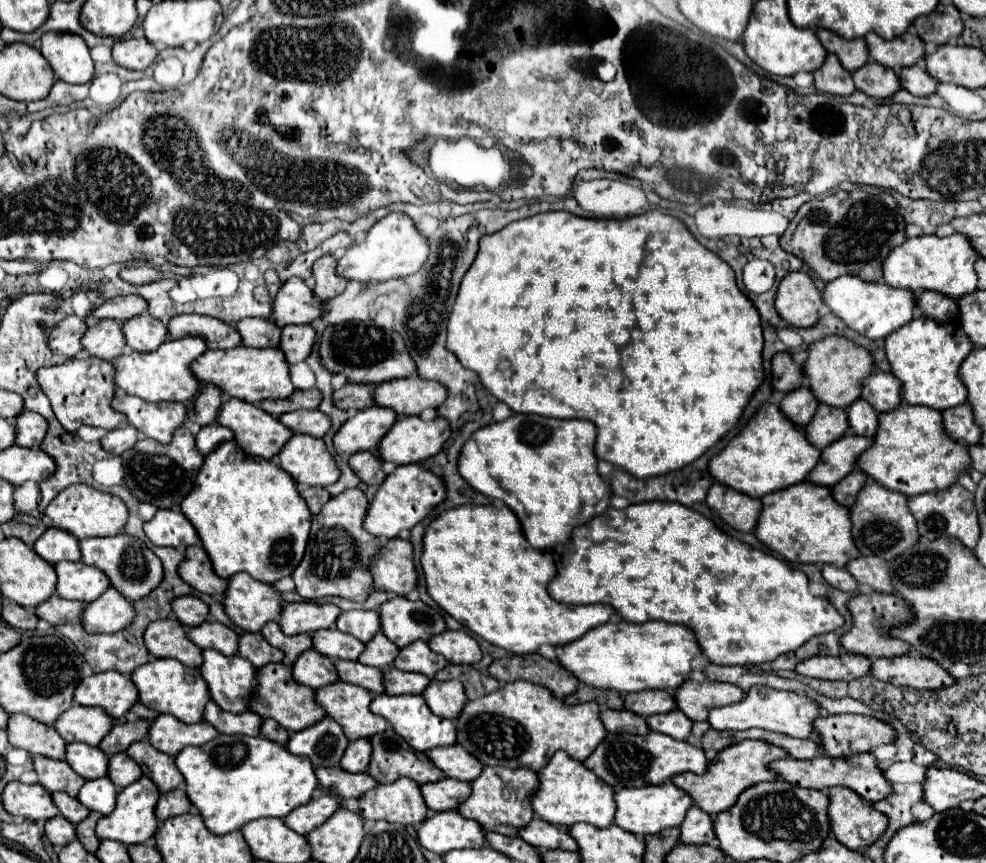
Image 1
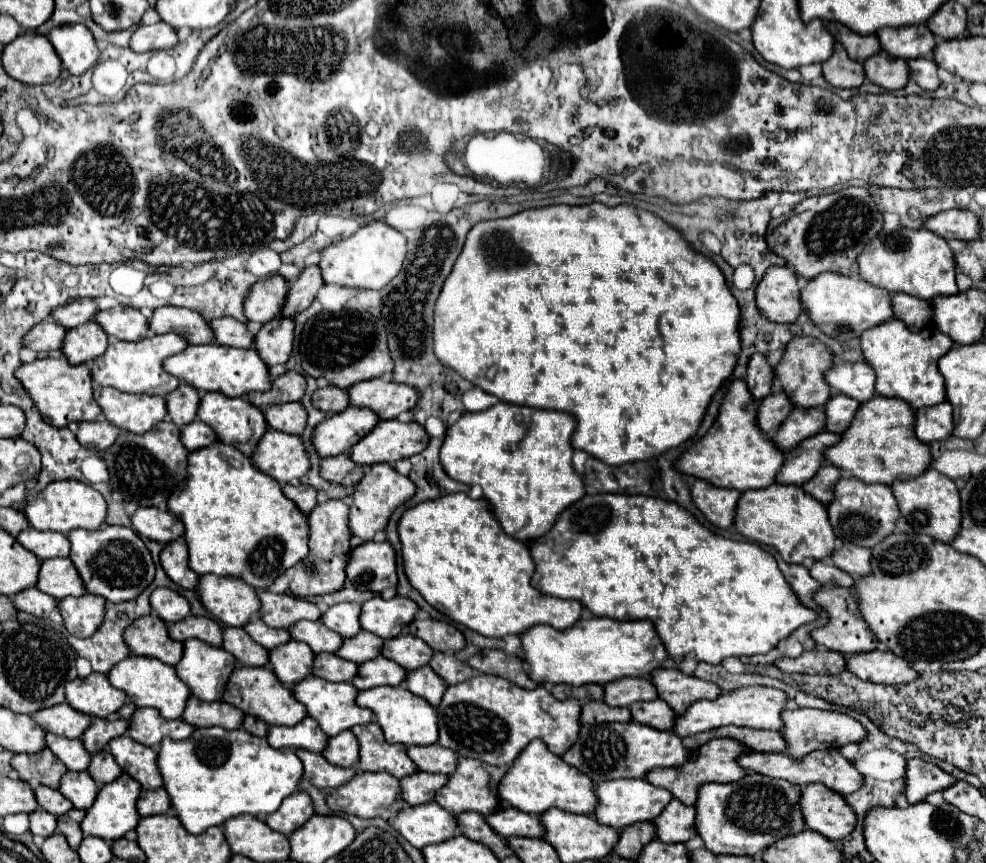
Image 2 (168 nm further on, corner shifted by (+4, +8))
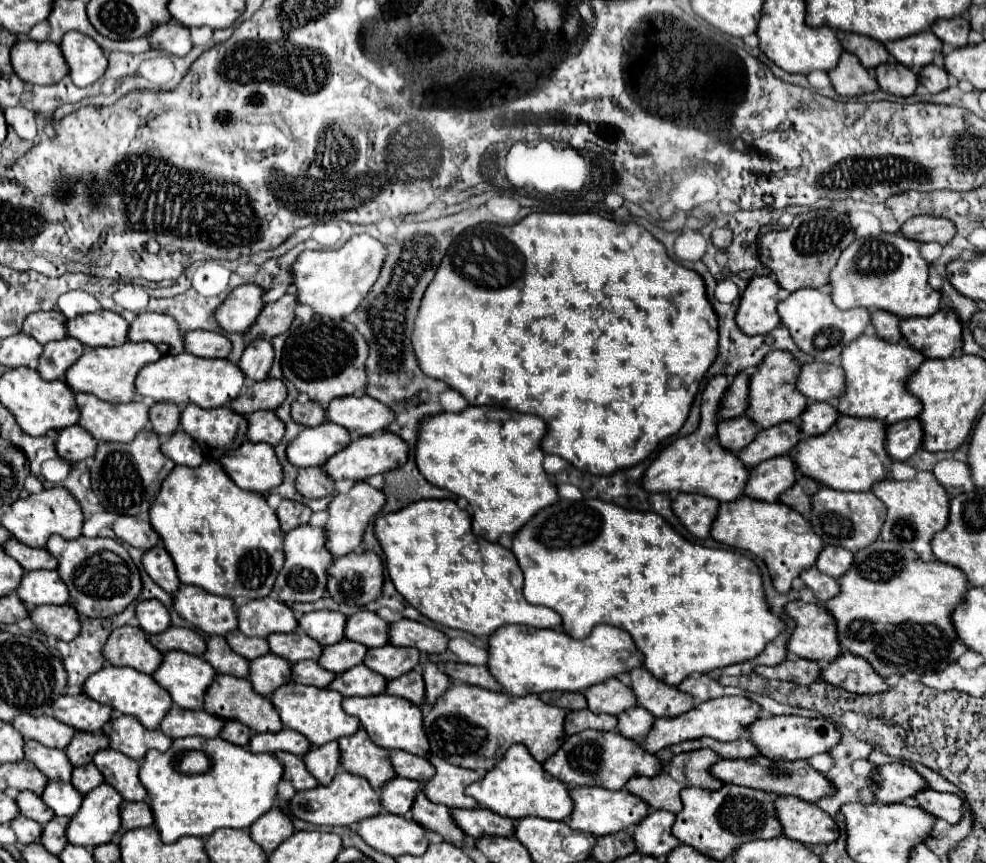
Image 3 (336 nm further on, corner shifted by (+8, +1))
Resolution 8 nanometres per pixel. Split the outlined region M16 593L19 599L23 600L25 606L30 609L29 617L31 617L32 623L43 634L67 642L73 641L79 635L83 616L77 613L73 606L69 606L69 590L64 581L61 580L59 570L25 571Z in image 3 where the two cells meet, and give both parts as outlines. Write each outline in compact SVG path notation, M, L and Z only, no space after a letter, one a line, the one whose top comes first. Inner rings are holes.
M57 569L25 571L16 593L28 609L45 605L61 606L68 604L70 599L68 587Z
M69 604L38 606L30 609L29 617L43 634L67 642L73 641L79 635L83 618Z

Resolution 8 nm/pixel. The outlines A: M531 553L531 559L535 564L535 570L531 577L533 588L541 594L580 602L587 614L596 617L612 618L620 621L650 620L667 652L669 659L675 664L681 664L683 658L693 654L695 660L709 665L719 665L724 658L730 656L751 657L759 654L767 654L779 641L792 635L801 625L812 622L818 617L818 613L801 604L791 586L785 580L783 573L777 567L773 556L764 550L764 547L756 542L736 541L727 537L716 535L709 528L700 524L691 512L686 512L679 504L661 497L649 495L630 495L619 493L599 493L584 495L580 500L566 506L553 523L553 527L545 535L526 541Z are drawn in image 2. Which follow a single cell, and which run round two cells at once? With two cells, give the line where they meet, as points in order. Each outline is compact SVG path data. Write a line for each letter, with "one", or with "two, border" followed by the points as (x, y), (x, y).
A: one

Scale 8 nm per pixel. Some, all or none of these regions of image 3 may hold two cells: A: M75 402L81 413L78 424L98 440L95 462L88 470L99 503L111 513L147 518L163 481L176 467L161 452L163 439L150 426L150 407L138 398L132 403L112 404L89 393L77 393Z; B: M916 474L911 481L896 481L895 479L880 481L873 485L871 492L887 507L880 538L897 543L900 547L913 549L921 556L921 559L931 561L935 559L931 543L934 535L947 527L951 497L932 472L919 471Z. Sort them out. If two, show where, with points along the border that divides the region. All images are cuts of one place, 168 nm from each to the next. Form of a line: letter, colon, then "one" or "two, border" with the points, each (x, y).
A: two, border (149, 426), (128, 442), (98, 442)
B: one

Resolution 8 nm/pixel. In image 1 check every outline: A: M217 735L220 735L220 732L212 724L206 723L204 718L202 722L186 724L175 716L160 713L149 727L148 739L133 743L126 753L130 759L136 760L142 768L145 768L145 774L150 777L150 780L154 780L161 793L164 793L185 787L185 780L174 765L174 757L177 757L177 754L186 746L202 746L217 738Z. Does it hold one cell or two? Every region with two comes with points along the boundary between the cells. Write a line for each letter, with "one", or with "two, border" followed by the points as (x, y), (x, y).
A: two, border (148, 738), (148, 741), (156, 749), (160, 749), (173, 757)

